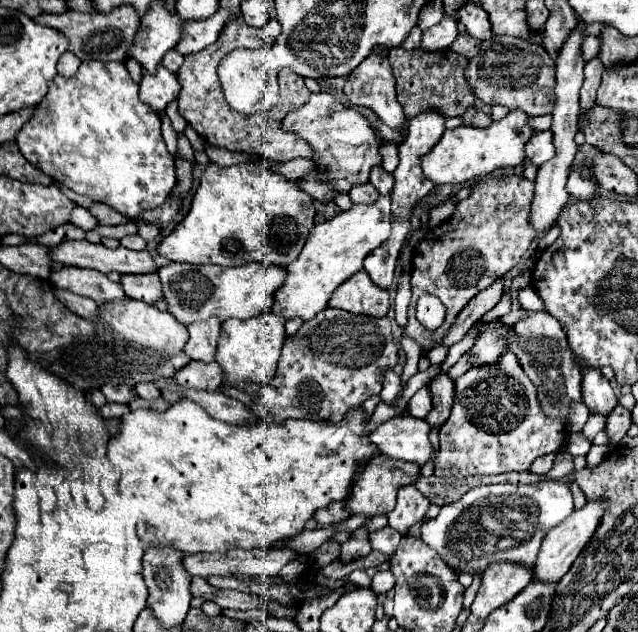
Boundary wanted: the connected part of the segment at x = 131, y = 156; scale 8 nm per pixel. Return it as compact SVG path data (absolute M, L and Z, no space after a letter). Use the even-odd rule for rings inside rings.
M82 62L74 76L54 76L48 82L48 94L34 108L34 116L22 126L16 142L24 158L44 174L60 180L80 196L112 206L130 220L162 206L176 186L174 158L162 140L160 122L148 106L138 102L138 84L132 82L124 62Z

